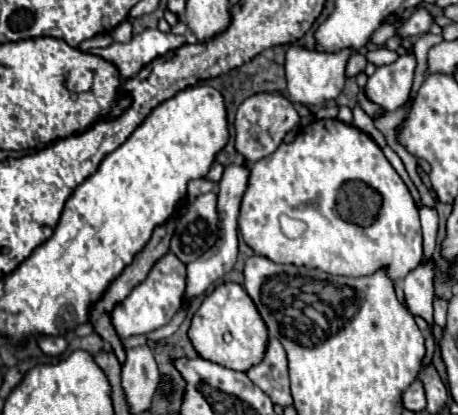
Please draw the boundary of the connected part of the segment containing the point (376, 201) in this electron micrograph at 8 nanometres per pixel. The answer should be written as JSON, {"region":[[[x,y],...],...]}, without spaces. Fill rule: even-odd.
{"region":[[[338,119],[312,121],[310,125],[300,129],[300,133],[292,143],[288,145],[282,143],[272,155],[268,155],[268,159],[262,159],[250,167],[248,187],[242,197],[238,225],[244,241],[258,255],[264,255],[276,263],[320,269],[330,275],[362,277],[362,275],[374,275],[378,269],[388,267],[386,269],[388,277],[392,281],[398,281],[404,279],[422,261],[420,219],[416,213],[416,203],[406,183],[388,163],[382,149],[370,135]],[[282,213],[294,219],[302,219],[308,225],[308,231],[300,239],[288,239],[280,231],[278,219]]]}

